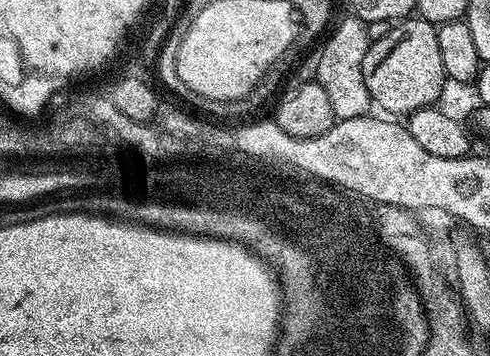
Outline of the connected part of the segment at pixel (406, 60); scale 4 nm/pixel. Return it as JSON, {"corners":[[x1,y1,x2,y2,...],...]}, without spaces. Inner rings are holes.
{"corners":[[403,19,394,24,384,39,370,42,364,55,364,83,370,92,371,102,383,109,386,115,409,115,418,109,431,108,441,95,441,89,447,81,446,64,442,58,442,48,438,42,438,26,421,19]]}

